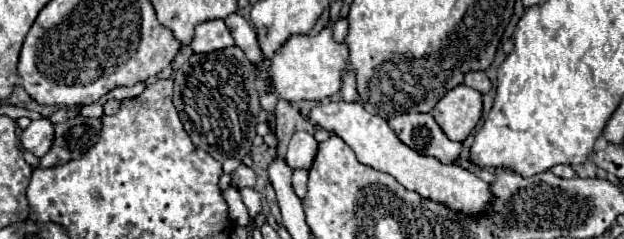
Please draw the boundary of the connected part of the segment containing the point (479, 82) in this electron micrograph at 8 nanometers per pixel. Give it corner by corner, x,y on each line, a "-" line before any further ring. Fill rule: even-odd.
470,71
470,73
466,75
466,79
464,79
464,85
472,87
472,89
476,89
476,91
480,91
480,93
488,93
490,87
492,87
492,83
490,83
490,79
486,77
484,71

